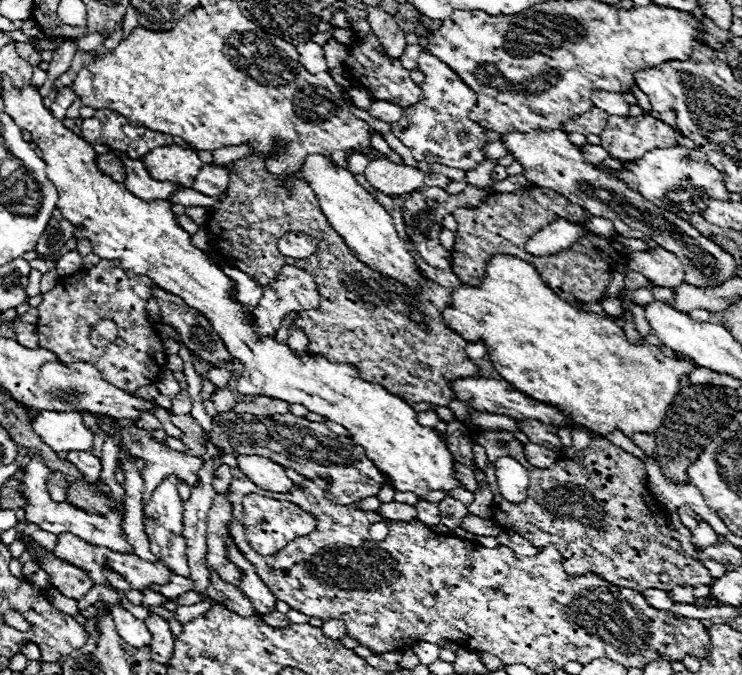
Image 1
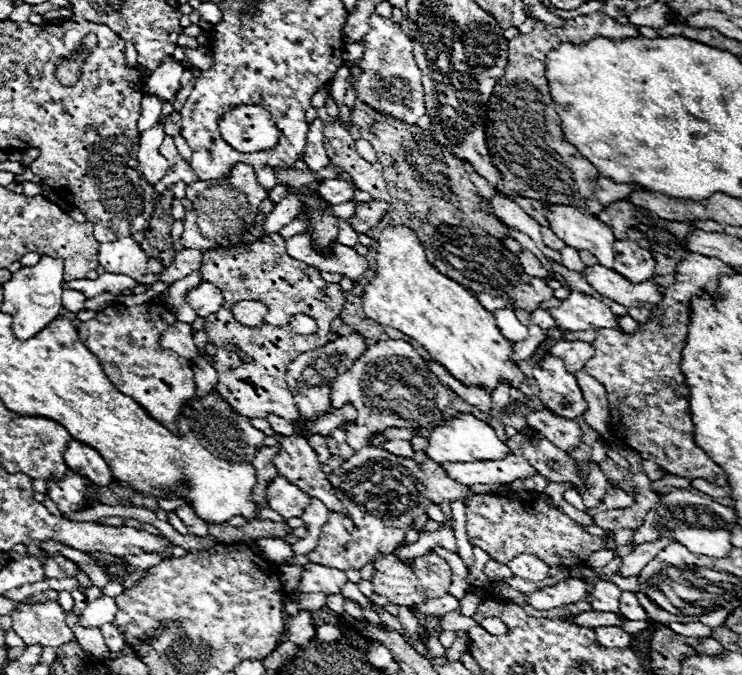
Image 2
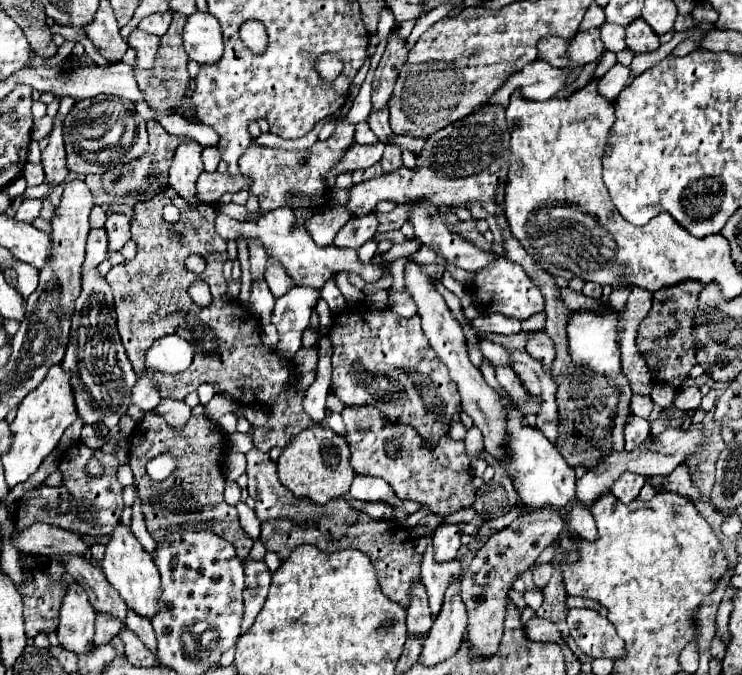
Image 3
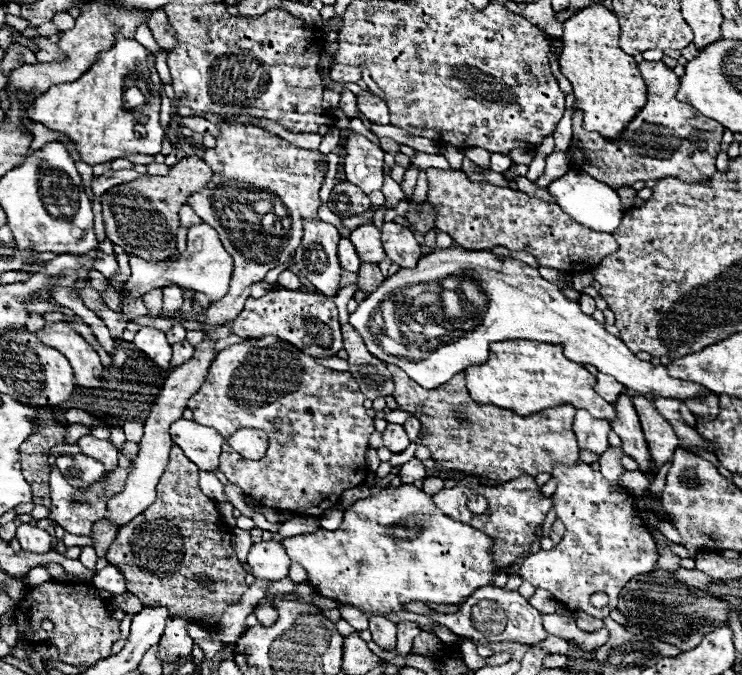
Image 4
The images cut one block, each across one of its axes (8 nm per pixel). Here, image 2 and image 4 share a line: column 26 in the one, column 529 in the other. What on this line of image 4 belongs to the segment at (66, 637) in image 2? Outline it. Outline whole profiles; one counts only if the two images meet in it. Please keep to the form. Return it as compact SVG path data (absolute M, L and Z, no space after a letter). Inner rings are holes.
M498 586L478 588L454 614L430 612L428 618L446 626L460 638L478 640L478 642L518 642L518 644L538 644L548 632L542 626L542 614L528 604L516 590L504 590Z

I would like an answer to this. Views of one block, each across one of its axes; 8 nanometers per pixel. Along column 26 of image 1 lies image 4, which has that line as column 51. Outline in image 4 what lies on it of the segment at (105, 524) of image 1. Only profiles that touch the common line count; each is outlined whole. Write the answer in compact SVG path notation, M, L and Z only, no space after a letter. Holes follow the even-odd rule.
M50 466L50 520L70 534L88 536L94 522L104 518L106 500L96 488L72 488L56 466Z

